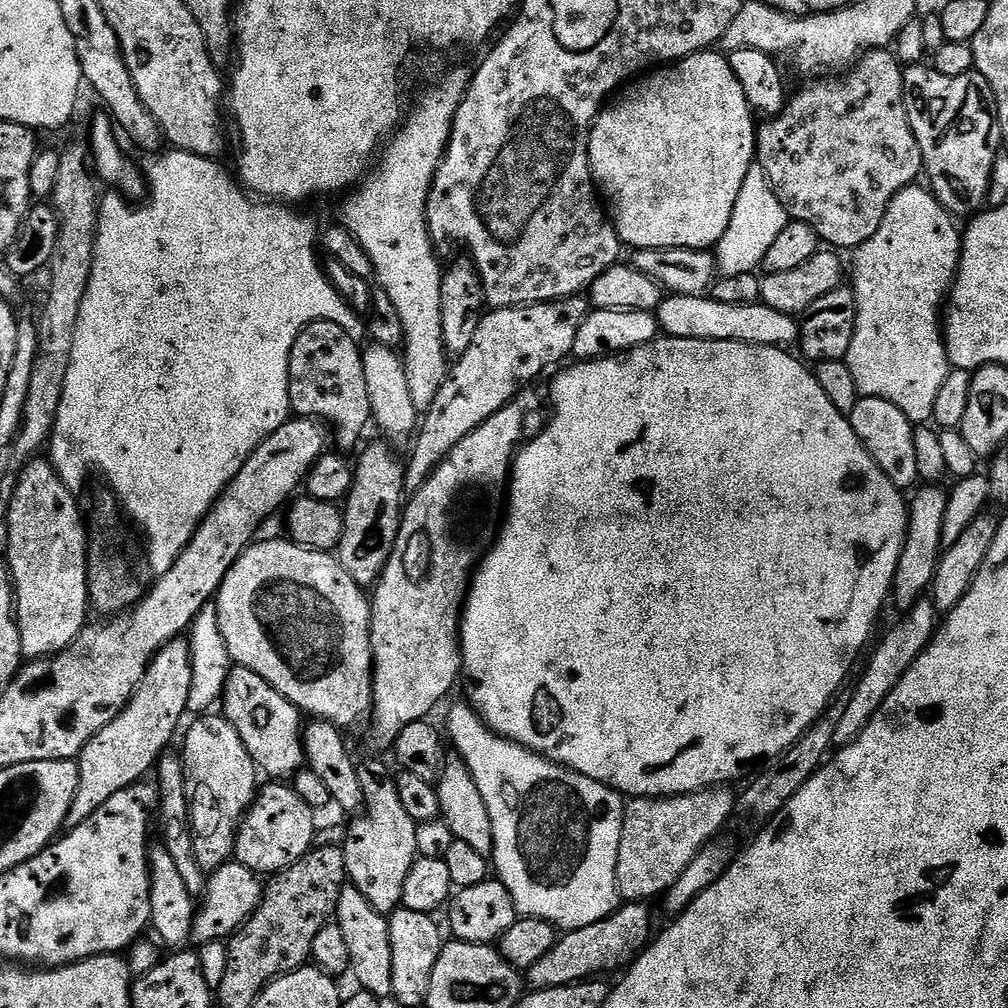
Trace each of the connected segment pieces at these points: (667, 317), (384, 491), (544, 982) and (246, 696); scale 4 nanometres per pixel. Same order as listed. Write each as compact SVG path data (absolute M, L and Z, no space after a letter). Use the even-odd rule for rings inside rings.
M665 295L655 313L659 331L674 340L733 340L747 344L792 346L797 343L800 325L797 317L787 316L765 304L731 304L718 302L711 295Z
M372 444L360 456L360 461L355 461L354 473L352 476L352 489L342 501L342 511L344 513L344 529L340 539L338 549L338 559L340 565L354 578L358 587L365 590L371 589L379 581L384 573L384 567L388 564L390 554L396 549L396 539L400 529L400 517L404 511L406 503L406 493L404 491L404 466L405 461L396 457L396 452L391 448L393 445Z
M624 902L602 922L594 922L594 926L582 926L573 932L564 932L551 950L538 962L534 962L534 966L526 969L527 987L537 992L570 986L604 974L600 972L612 972L615 968L623 969L631 965L654 936L652 912L648 907L644 902Z
M236 666L231 669L224 683L222 697L222 715L238 730L238 738L242 738L242 746L250 754L257 769L264 772L276 782L284 782L296 775L305 767L304 734L302 731L302 713L299 708L286 699L270 682L258 678L254 670Z

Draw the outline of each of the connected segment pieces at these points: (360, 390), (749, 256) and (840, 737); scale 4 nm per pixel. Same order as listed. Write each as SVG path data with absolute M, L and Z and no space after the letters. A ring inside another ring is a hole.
M319 320L298 334L294 350L290 350L290 402L296 416L323 420L334 433L337 449L354 447L368 424L370 428L372 407L370 390L366 390L364 354L357 340L338 322Z
M753 163L752 169L742 182L742 190L738 190L738 202L734 202L734 214L730 214L730 226L726 226L726 234L714 245L716 266L720 276L733 276L756 272L760 268L762 258L770 251L770 245L778 239L778 234L788 225L790 217L782 202L778 202L778 194L770 186L770 178L766 178L766 170L760 163Z
M925 598L918 601L899 619L900 621L885 634L884 641L876 649L874 649L875 647L871 649L872 657L869 658L868 665L865 666L864 673L861 674L852 696L847 697L848 705L834 730L834 745L849 744L854 738L858 738L858 734L862 734L862 730L874 718L874 714L882 706L882 702L886 702L886 698L892 693L894 686L898 686L902 674L906 674L906 670L910 670L912 663L924 653L924 647L936 635L938 613L931 599Z

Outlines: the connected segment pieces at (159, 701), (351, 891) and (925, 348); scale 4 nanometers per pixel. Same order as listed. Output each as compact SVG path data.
M187 639L171 640L152 658L142 682L134 690L130 702L86 746L78 757L80 778L78 794L70 806L67 827L82 826L114 794L139 785L144 775L151 773L160 757L169 751L168 743L176 736L180 719L188 712L188 699L192 693L192 645Z
M345 886L340 890L334 913L335 923L340 925L346 938L346 950L350 950L350 976L357 980L359 987L372 996L391 997L394 986L394 962L390 950L388 916L374 910L356 888Z
M913 186L901 190L890 202L890 206L886 210L886 218L882 218L882 226L878 226L878 234L874 234L874 238L870 238L870 242L855 249L856 269L853 272L851 269L850 280L852 276L852 281L850 284L856 294L856 329L854 330L854 342L850 342L850 350L846 357L850 366L850 374L854 374L854 386L858 386L861 396L882 398L886 402L894 402L894 406L898 406L898 410L902 410L902 414L906 414L906 418L910 418L910 422L914 426L927 425L931 421L928 419L935 412L938 412L938 390L942 390L942 382L946 382L950 371L948 351L944 345L944 333L942 331L942 309L951 293L952 284L956 281L956 271L960 268L960 250L962 247L962 232L959 227L956 229L957 221L952 213L947 212L936 201L936 197L927 187L920 187Z

